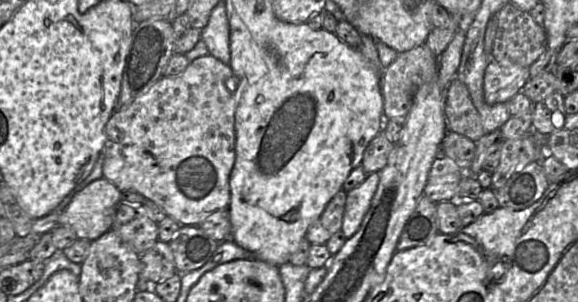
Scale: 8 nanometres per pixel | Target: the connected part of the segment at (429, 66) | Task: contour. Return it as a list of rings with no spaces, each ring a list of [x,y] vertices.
[[[425,43],[409,51],[399,53],[395,61],[383,70],[381,78],[381,92],[384,100],[383,114],[385,118],[404,125],[417,91],[422,85],[436,80],[436,75],[437,57]]]

